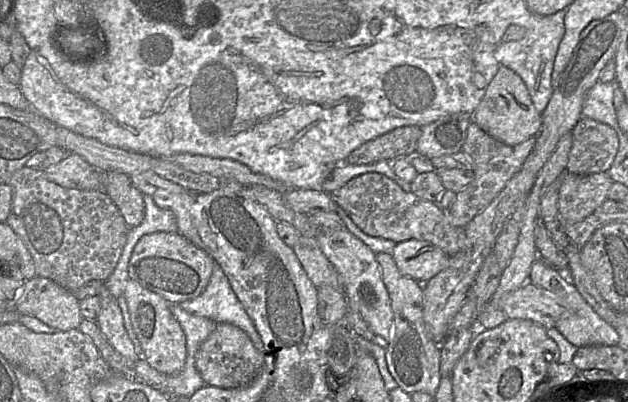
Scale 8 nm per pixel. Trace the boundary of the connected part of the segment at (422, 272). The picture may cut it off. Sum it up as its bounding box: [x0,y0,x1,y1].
[391,239,450,285]

